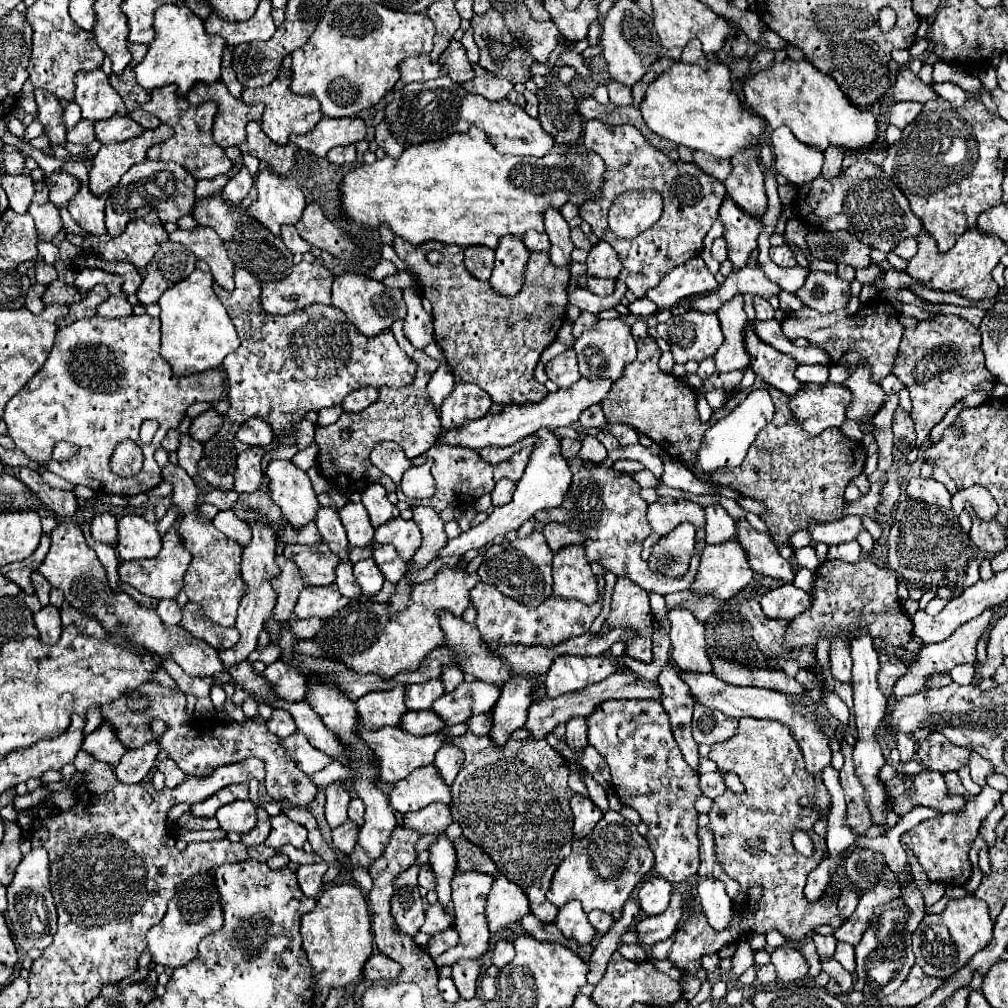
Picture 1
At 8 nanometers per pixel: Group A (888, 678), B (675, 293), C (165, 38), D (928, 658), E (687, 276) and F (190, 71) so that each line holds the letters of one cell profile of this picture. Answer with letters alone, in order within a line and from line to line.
A
B E
C F
D

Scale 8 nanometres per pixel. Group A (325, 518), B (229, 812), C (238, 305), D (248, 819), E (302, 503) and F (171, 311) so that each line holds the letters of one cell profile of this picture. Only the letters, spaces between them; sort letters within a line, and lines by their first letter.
A
B D
C
E
F

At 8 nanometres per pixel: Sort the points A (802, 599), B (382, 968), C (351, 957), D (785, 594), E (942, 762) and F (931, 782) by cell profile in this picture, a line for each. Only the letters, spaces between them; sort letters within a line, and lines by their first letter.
A D
B
C
E
F

